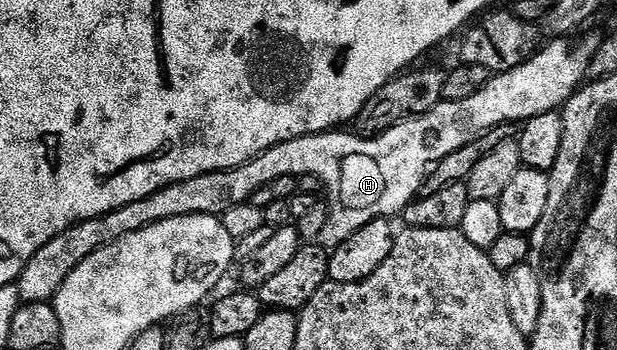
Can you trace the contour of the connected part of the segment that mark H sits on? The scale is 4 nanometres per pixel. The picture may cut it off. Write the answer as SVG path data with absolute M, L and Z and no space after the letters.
M590 35L579 47L570 47L569 38L550 39L547 47L545 44L526 63L495 74L484 89L468 97L468 101L437 103L428 113L397 123L383 135L345 135L345 130L335 129L320 135L296 137L270 147L255 159L244 161L244 165L173 183L148 197L140 197L140 201L132 201L132 205L124 205L112 213L72 225L64 229L64 233L52 237L52 241L48 241L48 245L44 245L44 249L40 249L36 257L24 265L16 284L19 300L22 303L49 303L72 269L76 269L76 265L84 265L84 261L101 247L172 217L220 217L236 205L251 202L256 189L264 189L268 181L276 181L276 177L281 175L315 175L326 186L330 194L330 216L326 231L320 233L317 242L327 249L339 247L352 237L352 233L373 219L394 217L402 212L413 199L418 198L434 164L448 157L448 153L456 153L456 149L468 145L493 127L518 125L540 113L558 111L587 82L590 60L598 52L599 42L599 36Z

